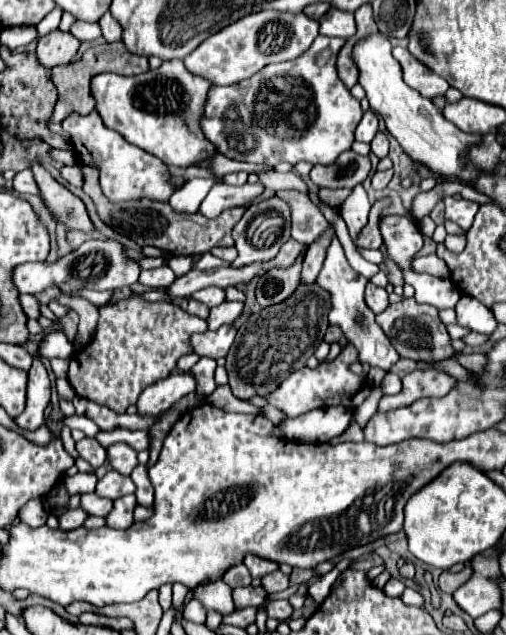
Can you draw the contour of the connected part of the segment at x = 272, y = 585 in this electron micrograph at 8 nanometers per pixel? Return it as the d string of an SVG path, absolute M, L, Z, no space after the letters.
M275 571L271 575L267 575L267 579L261 581L263 589L267 591L267 595L273 595L273 593L279 593L279 591L285 591L287 585L289 585L289 577L283 575L281 571Z

